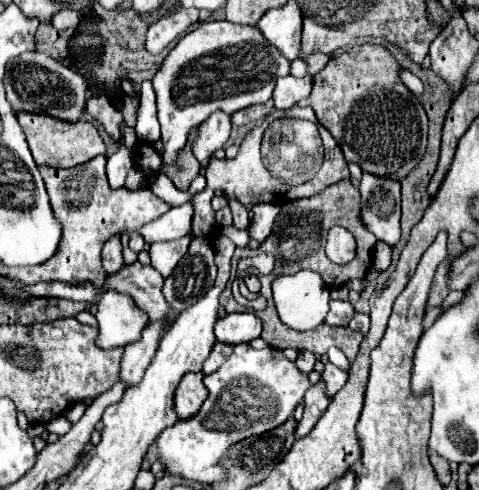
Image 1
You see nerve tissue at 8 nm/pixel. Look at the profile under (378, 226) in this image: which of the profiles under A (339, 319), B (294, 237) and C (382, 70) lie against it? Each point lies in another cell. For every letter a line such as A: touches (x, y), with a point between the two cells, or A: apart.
A: apart
B: touches (363, 219)
C: touches (381, 176)

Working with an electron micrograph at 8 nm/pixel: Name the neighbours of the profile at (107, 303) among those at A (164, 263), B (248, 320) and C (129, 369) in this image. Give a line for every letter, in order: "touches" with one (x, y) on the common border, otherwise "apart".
A: apart
B: apart
C: touches (140, 335)

